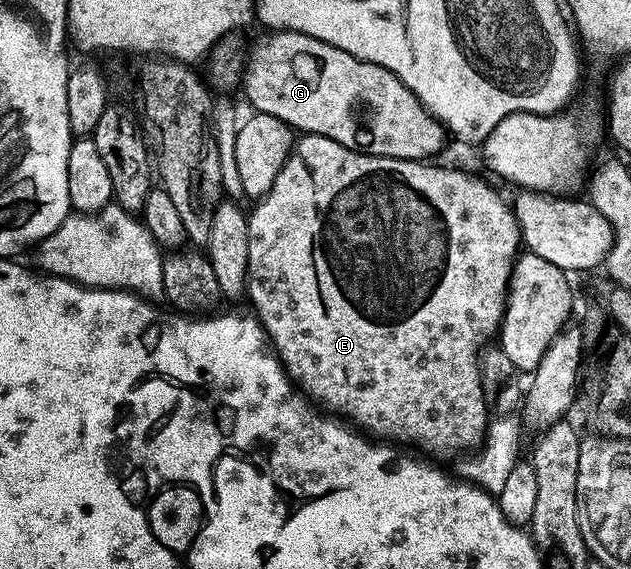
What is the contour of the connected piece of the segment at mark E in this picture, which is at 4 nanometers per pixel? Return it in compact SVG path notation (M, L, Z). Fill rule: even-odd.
M308 134L296 137L289 157L283 162L275 182L271 182L271 190L267 190L254 204L257 205L253 213L250 211L247 216L247 297L253 303L252 311L265 329L265 335L269 337L272 351L294 385L310 401L344 418L370 437L388 438L429 458L460 457L472 453L481 444L487 425L487 399L481 389L479 353L492 341L489 340L492 336L494 339L498 335L501 320L505 317L509 274L522 247L521 231L517 229L510 205L501 201L495 189L488 188L483 181L465 172L436 168L433 162L368 156L347 146L339 146L339 142L331 138Z

